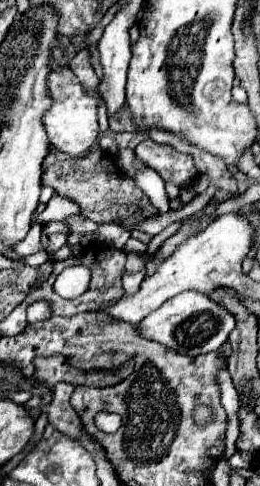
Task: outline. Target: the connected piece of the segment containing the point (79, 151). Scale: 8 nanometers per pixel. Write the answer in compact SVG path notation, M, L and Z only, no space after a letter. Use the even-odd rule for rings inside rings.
M62 67L58 73L50 71L48 89L54 99L54 105L44 115L44 125L46 125L46 133L48 133L50 143L60 153L66 153L70 157L84 155L99 135L96 93L84 91L78 77L68 67Z

